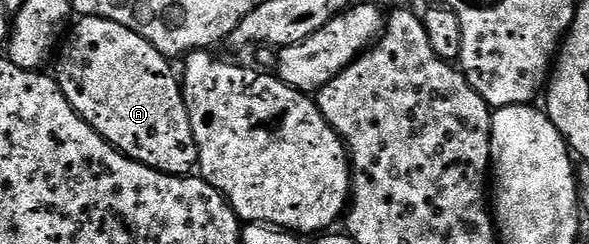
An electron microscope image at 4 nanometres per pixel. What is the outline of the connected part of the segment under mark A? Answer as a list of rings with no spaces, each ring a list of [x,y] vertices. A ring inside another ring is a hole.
[[[88,16],[77,20],[73,26],[73,35],[65,42],[65,47],[60,47],[59,53],[56,55],[57,71],[55,77],[59,88],[63,92],[63,96],[67,96],[67,100],[71,104],[71,108],[75,108],[75,112],[79,112],[79,116],[83,116],[83,120],[87,120],[87,124],[91,124],[91,128],[95,128],[95,132],[99,136],[103,136],[115,149],[126,154],[131,160],[135,160],[144,166],[155,168],[164,174],[176,174],[178,176],[189,176],[194,173],[197,166],[197,145],[195,144],[195,136],[191,132],[191,120],[187,116],[187,108],[185,107],[185,97],[181,94],[181,84],[178,75],[173,75],[170,59],[164,58],[156,48],[147,40],[143,40],[143,36],[139,36],[135,32],[131,32],[131,28],[123,28],[123,24],[115,24],[106,18],[90,18]]]

